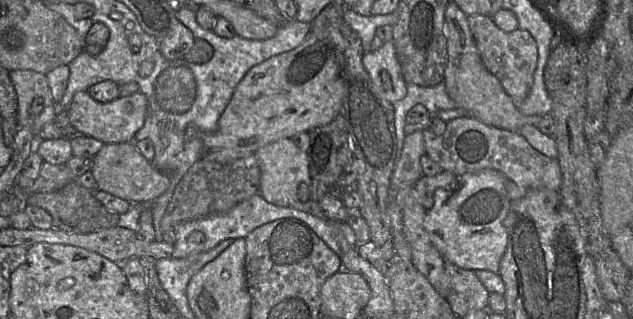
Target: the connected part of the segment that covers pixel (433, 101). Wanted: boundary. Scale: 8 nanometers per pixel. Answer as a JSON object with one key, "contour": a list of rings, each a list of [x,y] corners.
{"contour":[[[441,81],[439,84],[432,87],[422,87],[413,83],[407,83],[406,87],[406,96],[393,103],[397,150],[400,151],[406,136],[404,132],[406,114],[412,107],[421,104],[430,112],[430,114],[440,110],[457,108],[456,102],[449,97],[446,91],[444,81]]]}

